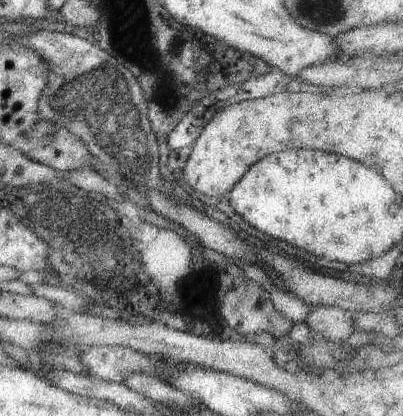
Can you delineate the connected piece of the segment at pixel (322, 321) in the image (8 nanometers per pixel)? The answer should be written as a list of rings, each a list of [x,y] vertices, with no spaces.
[[[311,307],[305,324],[316,335],[328,340],[345,340],[352,334],[354,313],[336,307]]]

